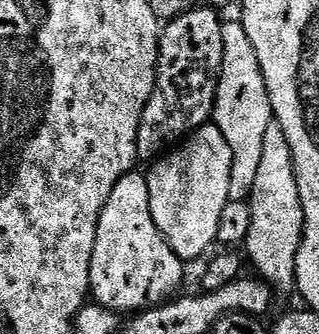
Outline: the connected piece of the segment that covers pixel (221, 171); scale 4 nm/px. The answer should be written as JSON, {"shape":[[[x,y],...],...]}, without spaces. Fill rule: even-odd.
{"shape":[[[212,122],[204,124],[180,146],[164,153],[152,165],[152,168],[153,176],[150,175],[148,181],[151,194],[151,214],[155,218],[155,226],[159,226],[171,250],[175,250],[175,254],[181,261],[190,262],[189,260],[199,259],[209,247],[217,244],[219,222],[230,202],[233,155],[231,146],[227,146],[227,138],[223,138],[216,124]]]}

